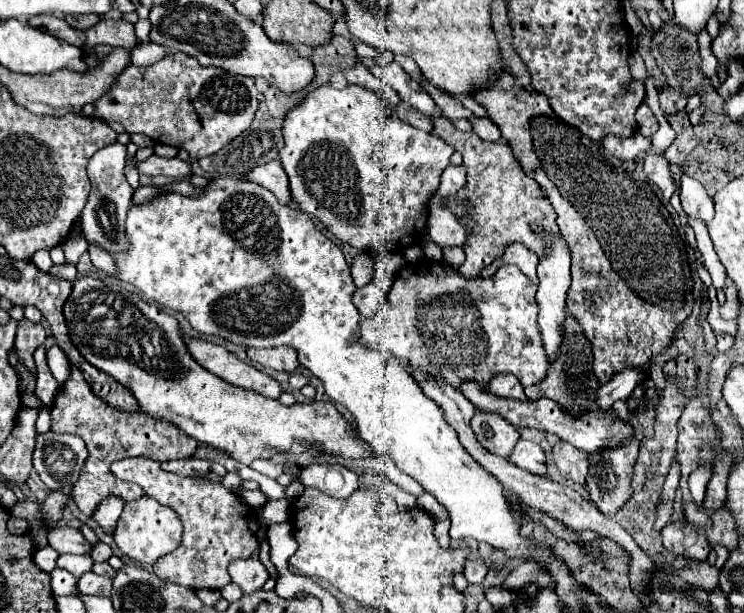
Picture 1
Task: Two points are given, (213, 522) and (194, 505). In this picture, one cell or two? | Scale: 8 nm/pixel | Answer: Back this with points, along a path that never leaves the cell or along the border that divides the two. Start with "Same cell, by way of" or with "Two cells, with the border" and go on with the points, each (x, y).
Same cell, by way of (205, 521)

